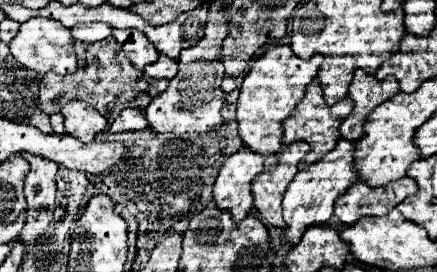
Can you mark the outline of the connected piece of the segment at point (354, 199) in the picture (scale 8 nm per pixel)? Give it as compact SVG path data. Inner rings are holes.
M409 176L389 182L387 186L373 188L363 182L355 182L335 204L335 216L343 224L353 224L361 216L385 216L401 200L417 192L417 182Z

